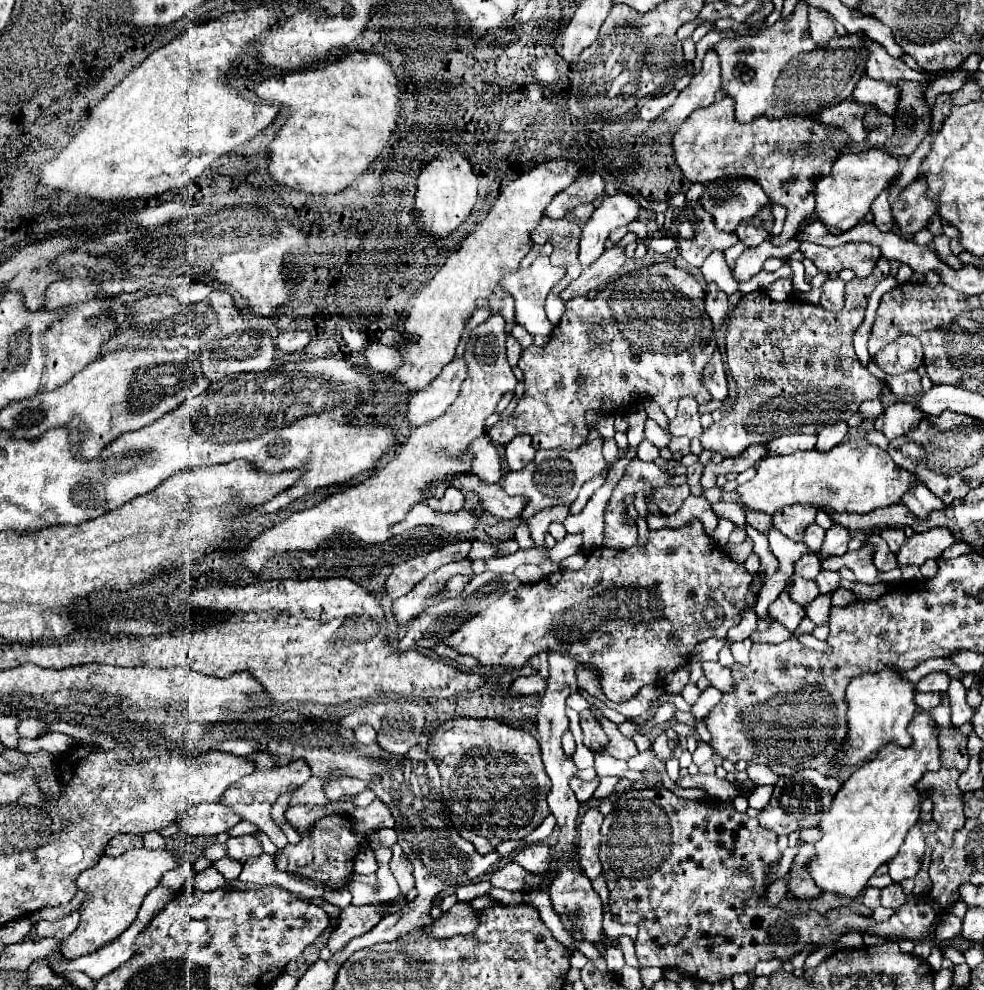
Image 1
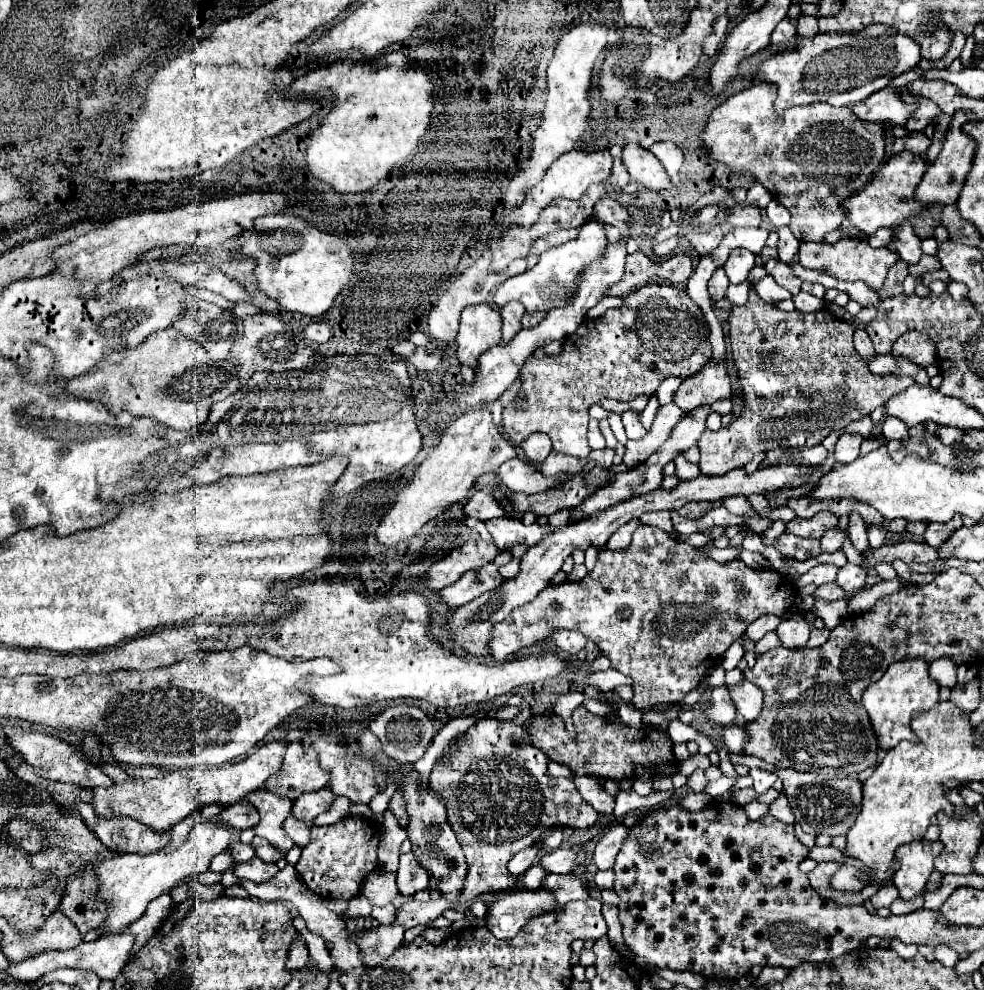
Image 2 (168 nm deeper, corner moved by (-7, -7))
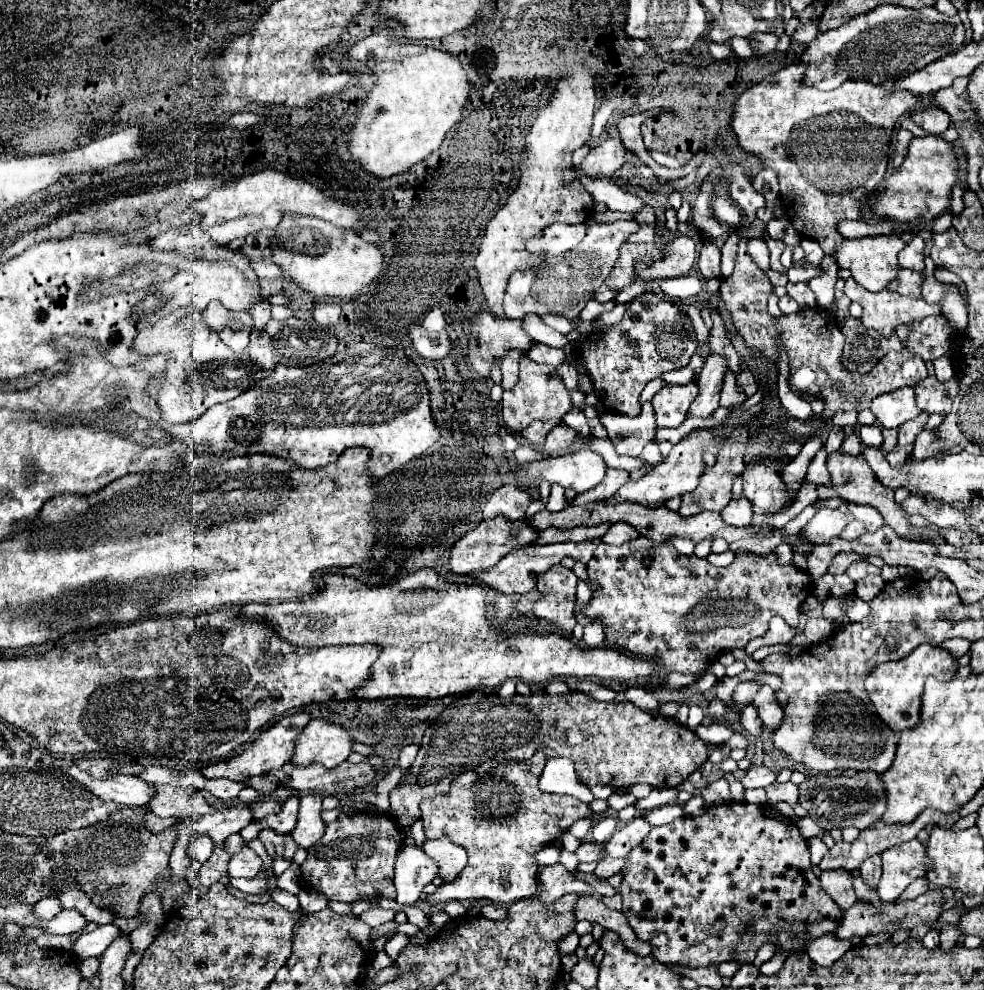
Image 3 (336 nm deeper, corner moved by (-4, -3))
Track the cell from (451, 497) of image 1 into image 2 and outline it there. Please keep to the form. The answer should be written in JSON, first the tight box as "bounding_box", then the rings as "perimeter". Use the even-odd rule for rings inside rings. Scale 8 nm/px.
{"bounding_box":[461,491,505,521],"perimeter":[[[477,491],[473,493],[461,507],[463,515],[465,517],[475,517],[479,521],[485,521],[485,519],[491,519],[491,517],[503,517],[505,511],[501,509],[501,505],[487,493],[483,491]]]}

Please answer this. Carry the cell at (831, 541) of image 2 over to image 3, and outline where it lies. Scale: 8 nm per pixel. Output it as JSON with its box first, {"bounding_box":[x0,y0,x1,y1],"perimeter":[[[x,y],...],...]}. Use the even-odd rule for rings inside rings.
{"bounding_box":[842,521,866,539],"perimeter":[[[850,521],[848,523],[848,529],[842,533],[842,539],[858,539],[866,533],[866,527],[862,527],[862,523],[858,521]]]}

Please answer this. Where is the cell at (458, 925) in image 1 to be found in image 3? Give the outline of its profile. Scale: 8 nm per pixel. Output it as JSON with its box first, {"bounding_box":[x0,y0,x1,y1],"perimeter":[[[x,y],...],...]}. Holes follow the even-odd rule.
{"bounding_box":[538,863,594,905],"perimeter":[[[562,863],[546,865],[540,871],[540,891],[538,899],[546,905],[558,901],[566,893],[576,893],[576,895],[594,895],[594,887],[588,885],[586,881],[580,881],[574,877],[572,871],[568,871]]]}

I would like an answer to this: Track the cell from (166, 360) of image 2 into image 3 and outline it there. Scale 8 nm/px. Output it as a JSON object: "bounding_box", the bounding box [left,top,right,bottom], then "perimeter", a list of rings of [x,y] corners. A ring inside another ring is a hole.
{"bounding_box":[134,311,270,423],"perimeter":[[[172,311],[156,325],[142,329],[134,339],[134,349],[144,355],[172,353],[158,395],[162,417],[168,423],[194,421],[204,415],[212,405],[238,397],[240,393],[248,391],[258,381],[262,381],[266,375],[270,375],[270,371],[260,369],[252,363],[246,349],[234,351],[232,347],[228,347],[218,337],[218,333],[204,321],[202,311]]]}

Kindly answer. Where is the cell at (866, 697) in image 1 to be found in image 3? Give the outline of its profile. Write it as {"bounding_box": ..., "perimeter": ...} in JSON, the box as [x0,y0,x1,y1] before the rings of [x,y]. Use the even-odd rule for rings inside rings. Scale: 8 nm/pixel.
{"bounding_box":[866,643,960,733],"perimeter":[[[924,643],[900,661],[890,661],[890,663],[878,665],[878,669],[874,669],[874,673],[870,673],[870,677],[866,677],[866,691],[872,699],[878,715],[882,717],[882,721],[898,733],[898,731],[918,725],[926,677],[934,675],[938,681],[950,681],[954,677],[954,673],[958,671],[958,667],[960,665],[950,655],[950,651]]]}

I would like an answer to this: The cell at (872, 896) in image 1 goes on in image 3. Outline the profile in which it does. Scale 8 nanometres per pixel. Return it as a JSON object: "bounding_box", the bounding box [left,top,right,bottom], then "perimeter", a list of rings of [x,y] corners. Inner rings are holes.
{"bounding_box":[860,855,880,889],"perimeter":[[[874,855],[874,857],[866,859],[866,861],[862,863],[862,867],[860,867],[860,875],[864,877],[864,881],[866,881],[872,889],[876,889],[878,881],[880,881],[880,855]]]}

